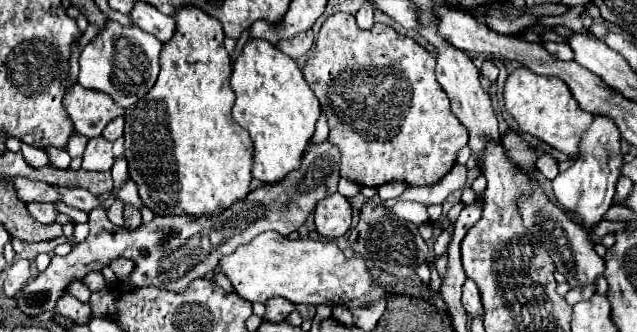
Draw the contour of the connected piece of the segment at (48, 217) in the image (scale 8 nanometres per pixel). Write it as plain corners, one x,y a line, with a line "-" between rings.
31,202
31,204
27,204
27,208
29,208
29,214
31,214
37,222
41,222
41,224
53,224
55,218
57,218
57,214
59,214
55,204

